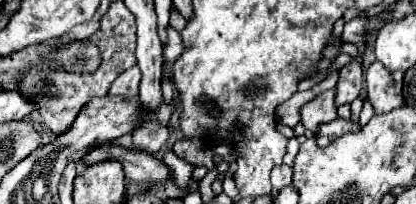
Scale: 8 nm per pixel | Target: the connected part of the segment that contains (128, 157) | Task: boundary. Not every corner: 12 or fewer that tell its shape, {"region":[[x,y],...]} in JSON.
{"region":[[103,145],[85,155],[87,165],[109,159],[123,165],[125,177],[153,187],[171,169],[149,153]]}

